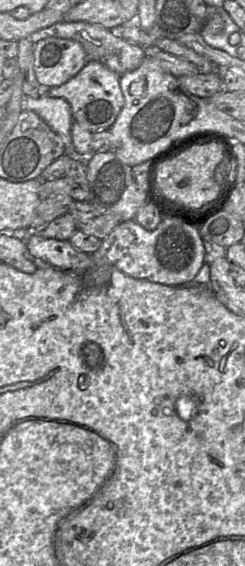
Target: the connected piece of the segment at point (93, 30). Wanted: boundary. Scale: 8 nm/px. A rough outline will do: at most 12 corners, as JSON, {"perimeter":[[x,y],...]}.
{"perimeter":[[59,22],[34,32],[80,42],[88,61],[120,76],[137,69],[146,49],[100,24]]}

